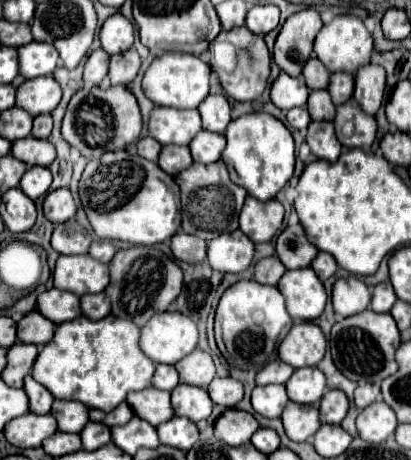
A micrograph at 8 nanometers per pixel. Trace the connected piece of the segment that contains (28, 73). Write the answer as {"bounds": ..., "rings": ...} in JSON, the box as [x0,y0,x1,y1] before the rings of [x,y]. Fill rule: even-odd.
{"bounds":[18,41,60,79],"rings":[[[32,41],[18,49],[18,61],[20,61],[20,73],[26,79],[34,79],[52,75],[52,71],[58,67],[60,55],[52,45]]]}

